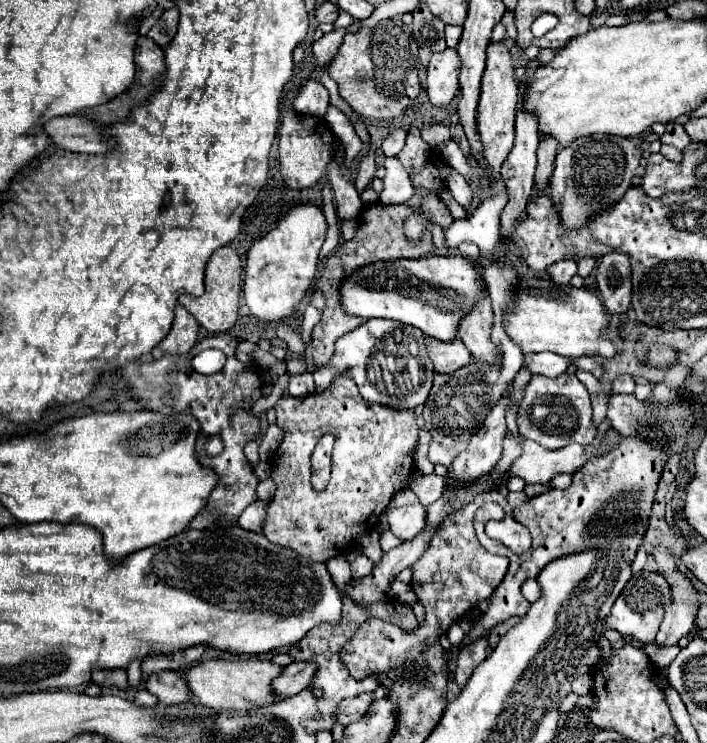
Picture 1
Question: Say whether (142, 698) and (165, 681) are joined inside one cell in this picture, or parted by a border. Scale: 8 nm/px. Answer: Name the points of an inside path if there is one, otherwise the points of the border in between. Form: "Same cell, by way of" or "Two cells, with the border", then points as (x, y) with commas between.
Two cells, with the border (141, 687), (141, 689), (146, 690), (146, 692), (150, 692), (150, 694), (153, 694), (158, 699), (159, 703)

